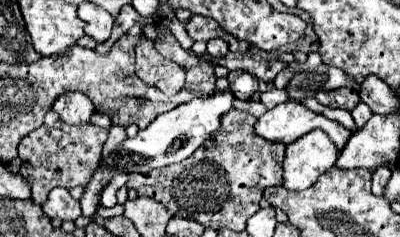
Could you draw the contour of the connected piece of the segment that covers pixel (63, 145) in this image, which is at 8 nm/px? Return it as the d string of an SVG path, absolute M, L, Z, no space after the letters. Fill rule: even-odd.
M58 121L52 129L46 129L42 125L40 129L28 133L18 145L18 157L22 159L20 173L22 177L26 177L32 189L32 201L36 205L44 205L48 193L60 185L66 189L72 189L76 185L88 185L92 173L96 171L96 165L100 163L100 145L106 141L106 137L108 129L92 129L92 125L68 127L62 121Z

